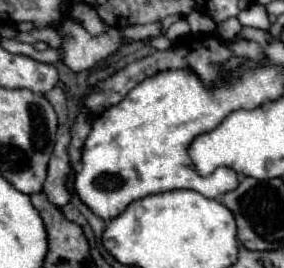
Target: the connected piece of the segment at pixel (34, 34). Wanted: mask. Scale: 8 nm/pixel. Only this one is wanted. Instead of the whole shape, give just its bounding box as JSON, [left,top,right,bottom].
[16,27,64,47]

